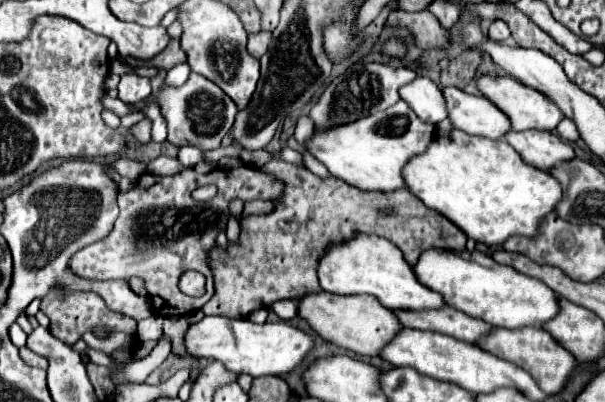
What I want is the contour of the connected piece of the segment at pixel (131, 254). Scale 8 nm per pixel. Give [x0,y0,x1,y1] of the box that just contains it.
[70,165,284,317]

